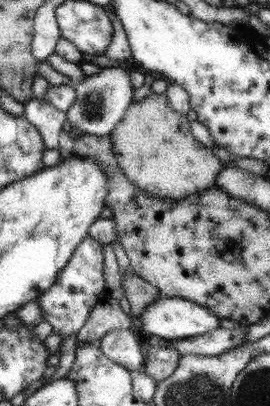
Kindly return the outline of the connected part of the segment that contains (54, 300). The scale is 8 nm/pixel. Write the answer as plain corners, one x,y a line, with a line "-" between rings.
90,236
81,240
71,254
68,264
60,270
56,283
36,300
41,308
43,320
52,325
52,331
60,335
62,340
72,333
78,334
80,328
88,320
90,311
100,301
104,301
106,295
109,295
105,291
102,249
102,243

